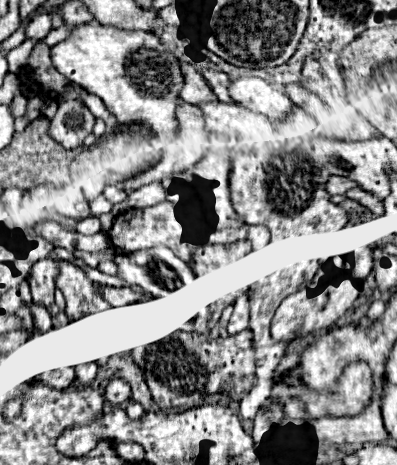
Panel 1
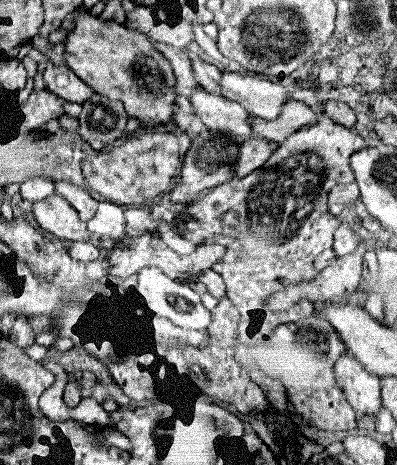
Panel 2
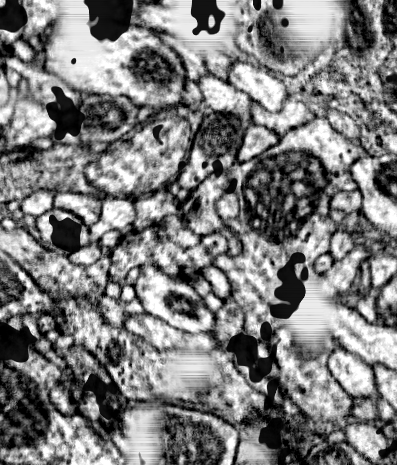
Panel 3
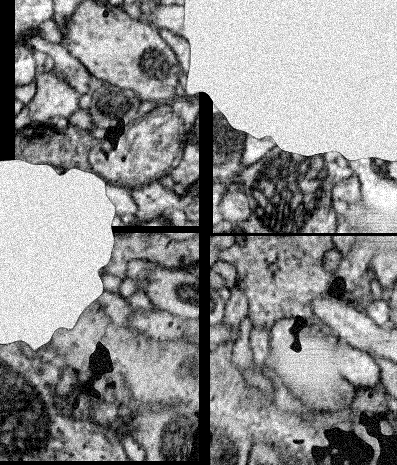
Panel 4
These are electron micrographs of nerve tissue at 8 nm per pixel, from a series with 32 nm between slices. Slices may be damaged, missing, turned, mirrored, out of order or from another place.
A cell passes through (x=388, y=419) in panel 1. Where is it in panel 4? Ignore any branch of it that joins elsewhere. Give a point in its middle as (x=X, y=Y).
(x=358, y=368)

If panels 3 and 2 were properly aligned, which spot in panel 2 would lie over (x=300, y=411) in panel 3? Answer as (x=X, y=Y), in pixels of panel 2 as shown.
(x=303, y=414)

